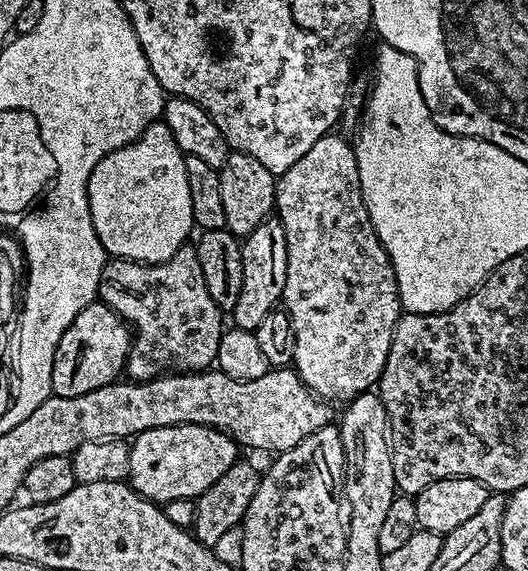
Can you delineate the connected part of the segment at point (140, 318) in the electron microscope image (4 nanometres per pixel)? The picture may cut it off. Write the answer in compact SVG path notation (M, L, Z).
M184 246L177 250L177 254L173 254L173 258L169 258L165 262L160 264L138 264L132 260L121 260L118 258L108 259L107 265L103 268L101 274L101 282L99 283L98 299L104 304L108 304L111 309L122 318L127 321L132 333L133 339L131 341L131 352L127 356L127 362L125 365L125 372L132 381L142 382L144 380L153 380L157 376L170 373L174 370L176 373L180 372L201 372L210 369L212 365L219 359L219 347L221 346L221 338L225 331L225 313L222 308L217 306L217 302L213 302L213 298L209 296L209 286L205 284L205 274L201 272L201 262L194 247Z

